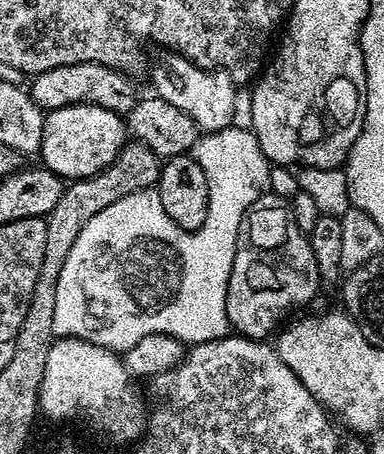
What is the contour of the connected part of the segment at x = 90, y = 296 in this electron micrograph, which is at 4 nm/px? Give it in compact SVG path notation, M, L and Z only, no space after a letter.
M155 188L131 192L131 196L123 196L123 200L115 200L115 204L107 204L103 212L91 216L91 220L83 224L83 232L79 232L75 244L71 244L71 252L67 252L67 264L63 264L63 272L59 272L59 284L55 288L54 335L63 338L86 338L91 344L114 352L126 352L139 340L142 340L143 336L151 333L165 333L180 340L188 340L187 338L208 340L226 337L221 330L221 270L231 270L233 262L229 258L205 258L205 254L227 254L229 256L229 246L213 246L207 240L207 234L205 238L195 238L197 231L203 232L202 226L198 230L184 230L181 233L181 246L173 246L173 262L165 262L165 240L169 238L169 242L173 242L173 228L175 228L175 220L171 220L171 216L163 212L163 204Z

